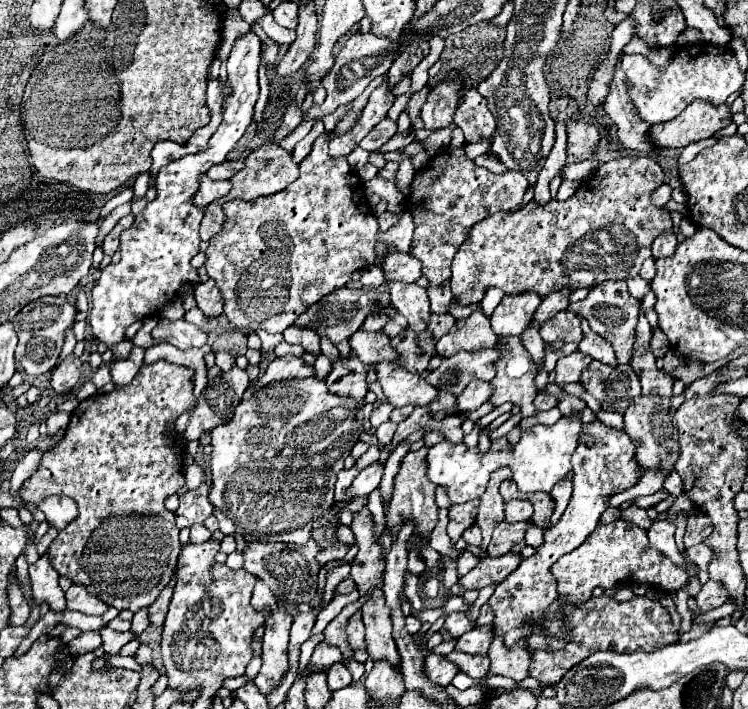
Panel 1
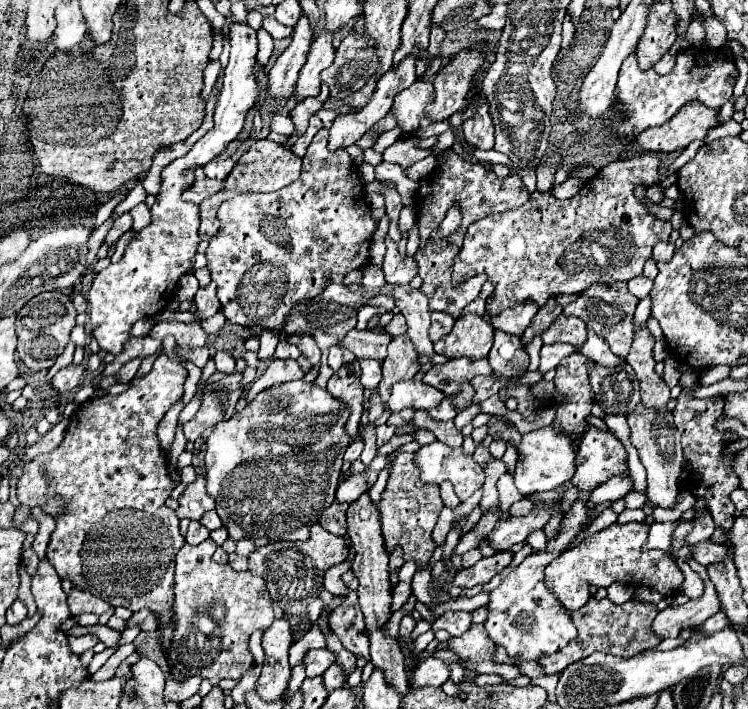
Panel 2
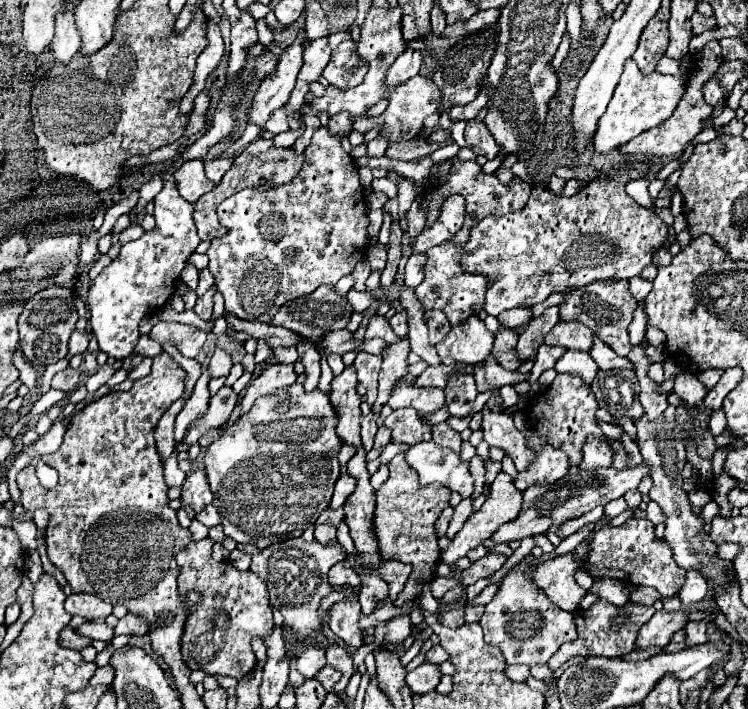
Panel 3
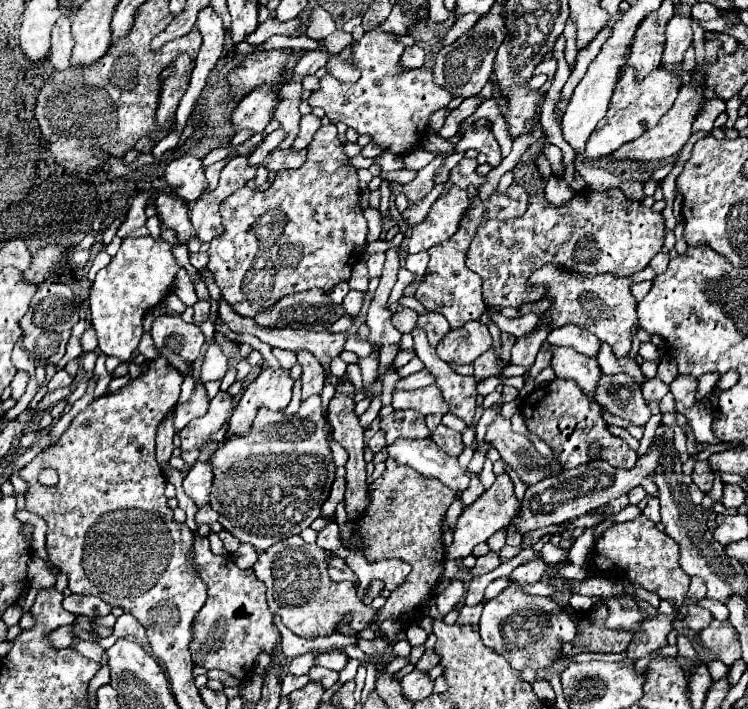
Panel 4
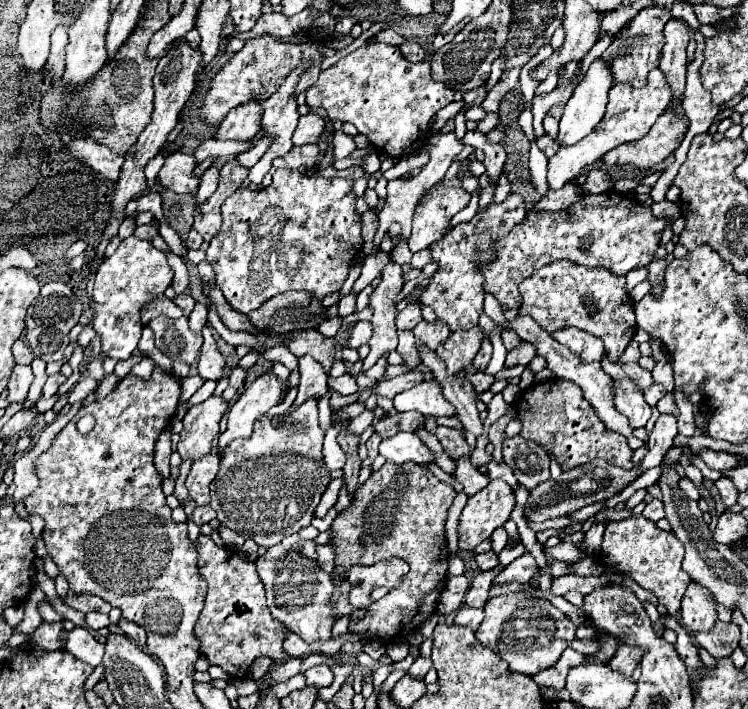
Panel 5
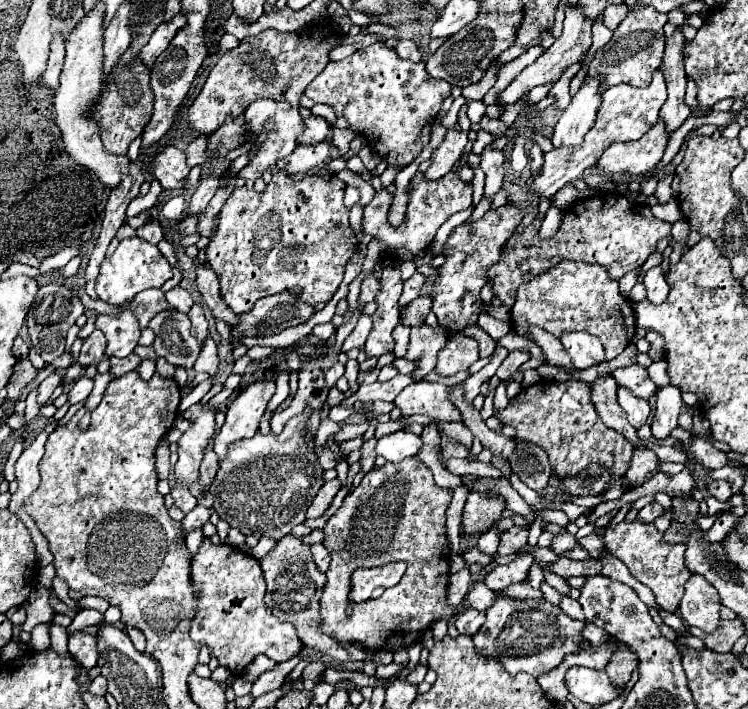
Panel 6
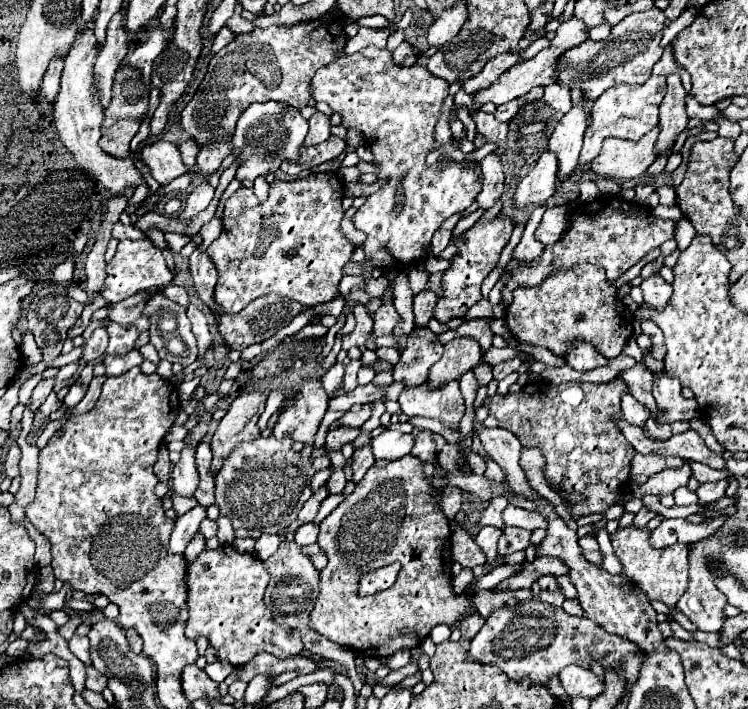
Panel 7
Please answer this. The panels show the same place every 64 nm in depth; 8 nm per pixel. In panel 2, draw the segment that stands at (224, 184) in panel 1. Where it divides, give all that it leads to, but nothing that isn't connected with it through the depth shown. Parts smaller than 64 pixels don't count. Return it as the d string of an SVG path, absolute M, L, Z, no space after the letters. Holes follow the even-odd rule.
M196 168L196 172L194 172L194 184L192 184L192 188L188 188L188 192L184 192L182 200L200 204L204 198L208 198L208 196L212 196L214 192L222 190L222 186L224 186L222 180L210 180L210 178L206 178L206 174L202 172L202 168Z

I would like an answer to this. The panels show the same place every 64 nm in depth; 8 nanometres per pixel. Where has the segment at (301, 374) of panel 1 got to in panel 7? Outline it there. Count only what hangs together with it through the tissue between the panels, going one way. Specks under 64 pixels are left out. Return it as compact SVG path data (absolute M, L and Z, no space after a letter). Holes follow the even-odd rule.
M268 390L266 392L250 392L244 394L240 398L236 398L226 416L220 420L214 436L212 436L212 476L216 476L216 472L220 472L220 468L224 466L224 460L230 456L232 448L236 448L236 444L248 442L248 440L256 440L256 436L260 436L260 430L256 426L260 414L264 412L264 404L268 398Z

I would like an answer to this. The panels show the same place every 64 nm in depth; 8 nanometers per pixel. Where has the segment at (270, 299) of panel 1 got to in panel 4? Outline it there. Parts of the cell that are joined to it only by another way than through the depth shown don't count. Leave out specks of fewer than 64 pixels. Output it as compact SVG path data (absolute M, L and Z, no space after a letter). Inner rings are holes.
M330 122L316 132L307 147L306 162L300 168L280 170L272 186L264 192L244 186L220 204L224 232L210 242L208 268L212 270L224 300L240 316L254 318L286 294L310 288L330 292L336 284L350 280L352 264L364 252L368 228L358 204L358 174L348 165L348 160L338 140L337 128Z

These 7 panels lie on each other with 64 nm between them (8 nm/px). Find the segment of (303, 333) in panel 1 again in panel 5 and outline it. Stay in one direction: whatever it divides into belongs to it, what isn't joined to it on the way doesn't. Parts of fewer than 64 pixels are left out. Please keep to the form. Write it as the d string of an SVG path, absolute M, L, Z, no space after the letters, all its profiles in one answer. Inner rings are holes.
M302 356L298 358L298 362L300 362L300 386L292 408L298 408L300 404L304 404L304 400L312 396L320 398L328 392L328 374L324 372L324 368L316 360L312 360L312 356Z

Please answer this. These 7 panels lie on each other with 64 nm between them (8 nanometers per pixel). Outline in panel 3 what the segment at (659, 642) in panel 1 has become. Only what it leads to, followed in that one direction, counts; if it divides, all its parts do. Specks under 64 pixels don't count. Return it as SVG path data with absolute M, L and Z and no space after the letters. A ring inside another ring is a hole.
M596 600L588 610L576 612L574 620L576 620L576 628L580 632L580 642L568 642L568 644L564 644L564 654L556 654L548 662L550 670L556 670L558 666L562 666L572 656L610 656L612 658L612 656L622 656L622 654L632 652L634 650L634 640L636 640L636 634L638 634L640 626L644 622L648 622L656 610L652 606L646 608L646 606L630 604L630 602L626 604L626 608L628 608L628 612L632 612L632 616L624 624L616 624L612 620L618 610L608 600Z

